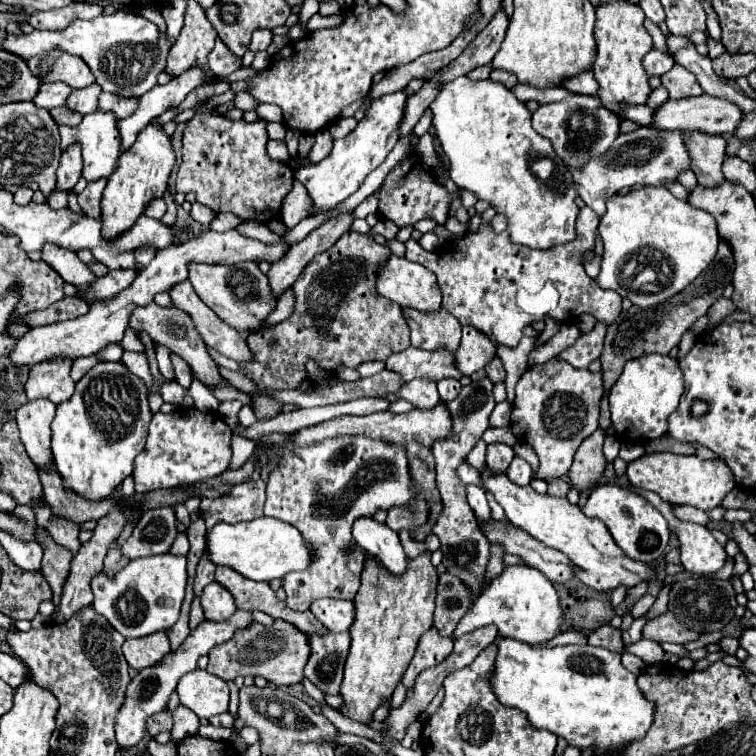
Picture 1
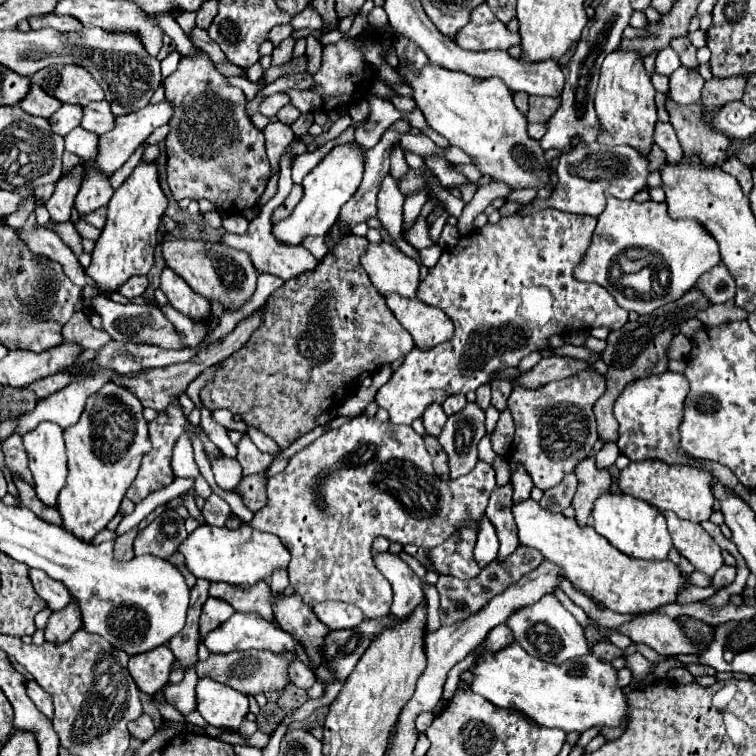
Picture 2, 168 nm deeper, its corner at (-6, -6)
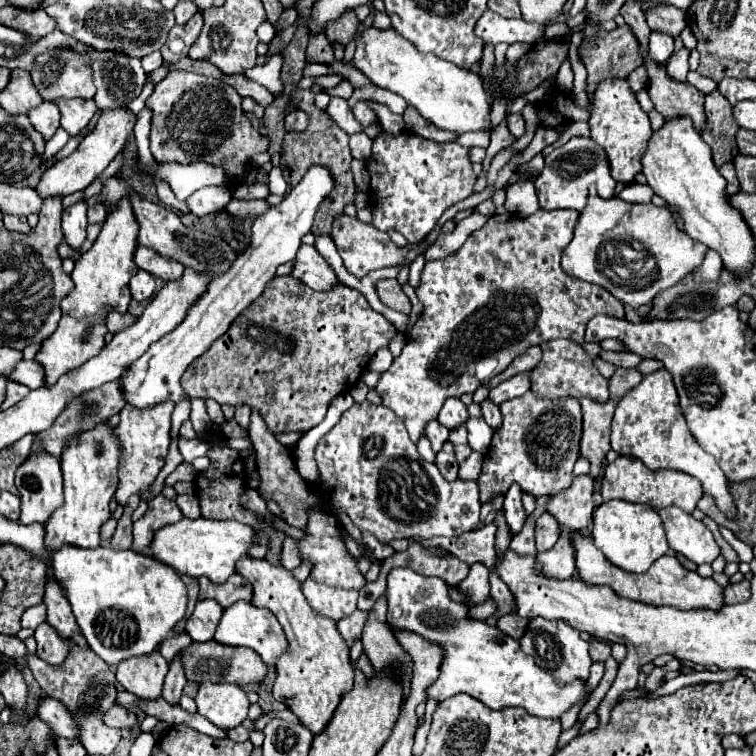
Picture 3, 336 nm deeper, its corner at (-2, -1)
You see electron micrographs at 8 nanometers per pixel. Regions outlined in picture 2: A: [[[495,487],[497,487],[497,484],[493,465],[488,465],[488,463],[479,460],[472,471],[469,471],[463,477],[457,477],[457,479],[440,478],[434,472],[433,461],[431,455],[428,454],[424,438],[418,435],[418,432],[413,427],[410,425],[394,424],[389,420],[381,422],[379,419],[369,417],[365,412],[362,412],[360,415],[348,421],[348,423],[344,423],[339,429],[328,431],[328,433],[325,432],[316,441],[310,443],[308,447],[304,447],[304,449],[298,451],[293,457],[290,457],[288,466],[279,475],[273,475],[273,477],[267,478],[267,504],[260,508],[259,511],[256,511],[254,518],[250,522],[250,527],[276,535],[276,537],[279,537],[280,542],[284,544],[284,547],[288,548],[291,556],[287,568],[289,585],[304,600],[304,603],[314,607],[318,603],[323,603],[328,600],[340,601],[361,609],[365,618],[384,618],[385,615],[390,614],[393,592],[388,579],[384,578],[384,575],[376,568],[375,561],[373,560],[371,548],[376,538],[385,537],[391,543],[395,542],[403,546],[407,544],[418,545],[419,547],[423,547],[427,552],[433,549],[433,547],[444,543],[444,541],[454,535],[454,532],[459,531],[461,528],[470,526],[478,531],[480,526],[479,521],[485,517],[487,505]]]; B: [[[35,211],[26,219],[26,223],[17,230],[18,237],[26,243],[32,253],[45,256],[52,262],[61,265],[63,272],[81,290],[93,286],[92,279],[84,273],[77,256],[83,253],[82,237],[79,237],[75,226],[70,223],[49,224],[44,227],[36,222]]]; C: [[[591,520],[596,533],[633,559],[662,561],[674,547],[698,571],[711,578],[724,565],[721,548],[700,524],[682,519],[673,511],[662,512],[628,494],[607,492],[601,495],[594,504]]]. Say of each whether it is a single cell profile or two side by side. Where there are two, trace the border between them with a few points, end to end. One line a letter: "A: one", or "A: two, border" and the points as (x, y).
A: one
B: two, border (46, 226), (51, 228), (77, 255)
C: two, border (664, 512), (666, 528), (673, 546)

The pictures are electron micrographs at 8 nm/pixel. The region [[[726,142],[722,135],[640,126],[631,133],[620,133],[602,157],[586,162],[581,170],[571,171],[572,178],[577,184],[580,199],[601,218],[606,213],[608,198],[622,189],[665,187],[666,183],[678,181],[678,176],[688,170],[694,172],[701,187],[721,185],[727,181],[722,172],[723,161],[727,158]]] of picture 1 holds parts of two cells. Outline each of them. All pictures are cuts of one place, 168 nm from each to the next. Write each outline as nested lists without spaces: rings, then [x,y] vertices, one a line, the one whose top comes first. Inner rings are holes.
[[[641,127],[631,133],[620,133],[614,143],[602,157],[593,158],[586,162],[581,170],[571,171],[572,178],[577,184],[578,196],[591,207],[598,218],[606,213],[606,201],[622,191],[622,189],[635,189],[641,186],[665,187],[666,183],[678,181],[678,176],[691,170],[691,156],[686,146],[686,133],[681,129],[660,129],[652,127]]]
[[[687,132],[686,146],[691,156],[691,171],[701,187],[713,188],[727,181],[722,172],[726,142],[723,136]]]

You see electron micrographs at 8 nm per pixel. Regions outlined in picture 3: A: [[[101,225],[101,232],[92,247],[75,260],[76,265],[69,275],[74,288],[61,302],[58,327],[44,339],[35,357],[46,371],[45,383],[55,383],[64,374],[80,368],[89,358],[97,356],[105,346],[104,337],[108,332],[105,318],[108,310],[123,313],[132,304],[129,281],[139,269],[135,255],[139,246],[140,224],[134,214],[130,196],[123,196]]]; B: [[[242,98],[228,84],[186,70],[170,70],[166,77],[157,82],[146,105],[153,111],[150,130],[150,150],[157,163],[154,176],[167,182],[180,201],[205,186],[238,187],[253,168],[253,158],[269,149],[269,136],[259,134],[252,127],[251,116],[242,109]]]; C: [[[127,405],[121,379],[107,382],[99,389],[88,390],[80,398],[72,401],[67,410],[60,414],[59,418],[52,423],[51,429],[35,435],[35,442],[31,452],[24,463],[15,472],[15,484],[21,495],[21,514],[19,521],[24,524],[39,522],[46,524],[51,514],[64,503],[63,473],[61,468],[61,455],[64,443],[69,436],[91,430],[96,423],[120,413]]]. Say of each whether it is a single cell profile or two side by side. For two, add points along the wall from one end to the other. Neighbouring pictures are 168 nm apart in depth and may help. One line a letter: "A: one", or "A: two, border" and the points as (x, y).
A: one
B: two, border (157, 163), (206, 161), (219, 166), (223, 170), (229, 186)
C: two, border (31, 449), (39, 445), (43, 446), (59, 459)

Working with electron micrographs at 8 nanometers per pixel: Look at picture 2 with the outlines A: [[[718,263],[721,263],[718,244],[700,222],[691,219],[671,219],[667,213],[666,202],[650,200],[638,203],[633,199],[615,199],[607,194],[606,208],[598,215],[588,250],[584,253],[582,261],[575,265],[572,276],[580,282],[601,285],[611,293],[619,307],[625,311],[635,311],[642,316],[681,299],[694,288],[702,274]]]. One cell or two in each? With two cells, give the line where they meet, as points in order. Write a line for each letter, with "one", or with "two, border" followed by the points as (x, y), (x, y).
A: one

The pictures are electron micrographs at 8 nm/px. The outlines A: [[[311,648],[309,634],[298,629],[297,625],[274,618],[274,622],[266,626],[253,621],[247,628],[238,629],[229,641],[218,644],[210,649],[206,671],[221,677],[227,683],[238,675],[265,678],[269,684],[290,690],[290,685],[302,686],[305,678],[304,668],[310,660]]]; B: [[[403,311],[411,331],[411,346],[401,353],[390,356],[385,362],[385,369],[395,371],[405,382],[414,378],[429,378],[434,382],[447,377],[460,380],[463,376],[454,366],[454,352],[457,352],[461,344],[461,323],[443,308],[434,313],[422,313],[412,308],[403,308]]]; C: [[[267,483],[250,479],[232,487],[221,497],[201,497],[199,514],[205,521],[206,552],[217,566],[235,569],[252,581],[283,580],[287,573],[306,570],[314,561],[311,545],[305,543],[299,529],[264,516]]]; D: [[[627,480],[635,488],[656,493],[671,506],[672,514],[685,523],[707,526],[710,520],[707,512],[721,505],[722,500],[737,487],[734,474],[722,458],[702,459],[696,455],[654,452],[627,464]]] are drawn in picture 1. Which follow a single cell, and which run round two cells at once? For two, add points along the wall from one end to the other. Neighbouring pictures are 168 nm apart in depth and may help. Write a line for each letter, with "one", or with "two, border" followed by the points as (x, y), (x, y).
A: one
B: two, border (411, 346), (430, 351), (445, 349), (453, 353)
C: two, border (263, 516), (232, 523), (219, 522), (207, 530)
D: two, border (671, 506), (674, 504), (687, 504), (696, 506), (706, 512)

